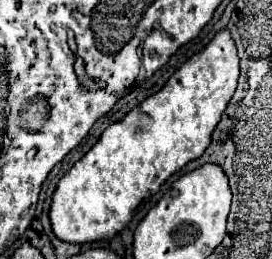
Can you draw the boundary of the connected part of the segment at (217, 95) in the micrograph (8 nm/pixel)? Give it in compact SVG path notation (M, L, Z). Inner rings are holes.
M224 29L216 33L216 37L202 51L192 55L158 93L144 99L122 121L110 125L98 143L58 181L48 213L54 235L66 243L92 243L112 239L118 231L122 231L134 217L134 209L144 197L154 195L172 173L180 171L186 163L198 159L206 151L212 131L226 111L228 101L232 99L238 75L240 67L236 45L230 37L230 31Z

